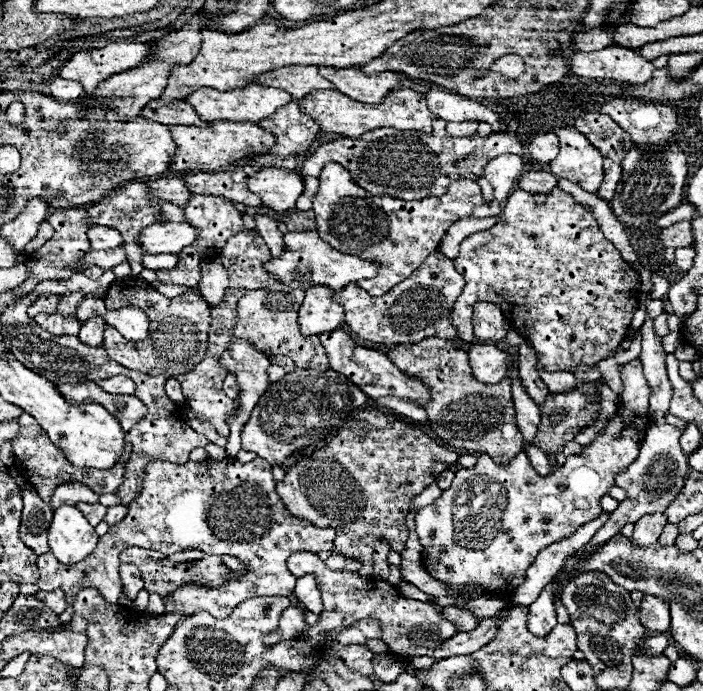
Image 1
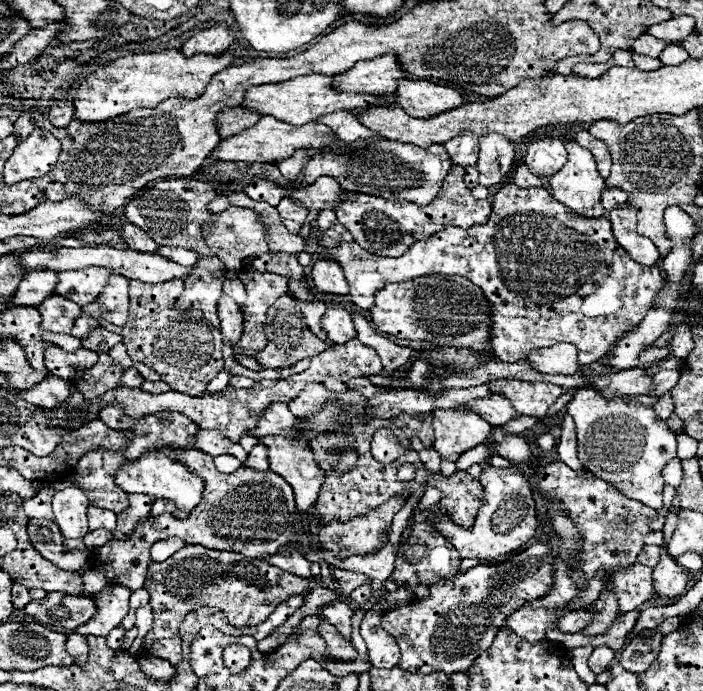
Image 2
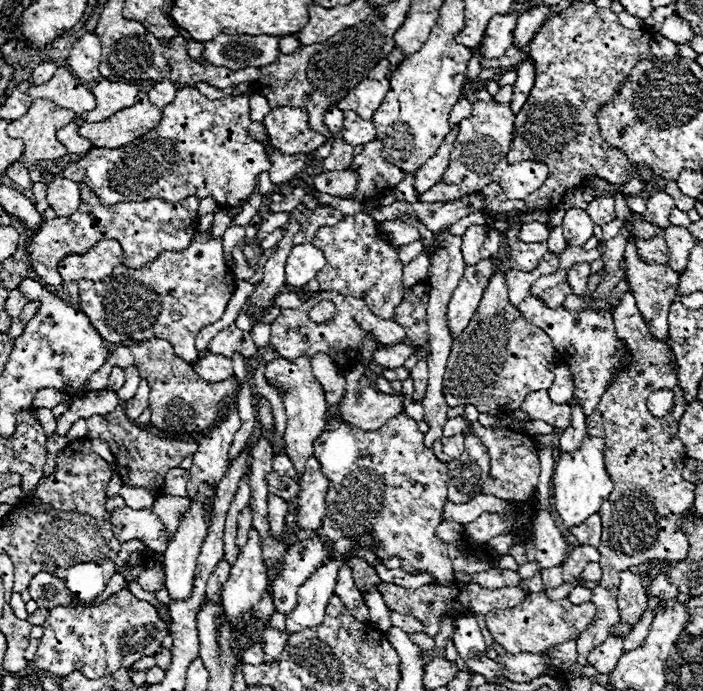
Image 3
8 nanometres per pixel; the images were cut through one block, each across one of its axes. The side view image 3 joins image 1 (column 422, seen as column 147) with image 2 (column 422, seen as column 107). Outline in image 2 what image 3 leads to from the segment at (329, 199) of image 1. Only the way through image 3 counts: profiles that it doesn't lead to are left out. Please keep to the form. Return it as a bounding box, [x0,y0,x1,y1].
[336,166,492,258]

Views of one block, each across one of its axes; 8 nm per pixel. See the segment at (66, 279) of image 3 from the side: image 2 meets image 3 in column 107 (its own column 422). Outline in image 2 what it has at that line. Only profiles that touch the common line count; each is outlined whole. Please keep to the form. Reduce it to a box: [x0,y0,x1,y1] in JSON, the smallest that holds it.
[320,184,666,364]

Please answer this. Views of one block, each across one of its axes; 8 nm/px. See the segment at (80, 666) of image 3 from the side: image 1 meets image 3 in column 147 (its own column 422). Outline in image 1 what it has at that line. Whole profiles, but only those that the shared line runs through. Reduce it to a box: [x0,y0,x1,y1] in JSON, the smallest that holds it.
[288,552,458,658]

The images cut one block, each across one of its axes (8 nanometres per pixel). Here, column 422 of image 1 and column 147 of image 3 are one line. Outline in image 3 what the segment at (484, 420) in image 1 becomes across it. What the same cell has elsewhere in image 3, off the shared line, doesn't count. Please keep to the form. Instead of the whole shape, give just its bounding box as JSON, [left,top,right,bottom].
[75,338,240,436]

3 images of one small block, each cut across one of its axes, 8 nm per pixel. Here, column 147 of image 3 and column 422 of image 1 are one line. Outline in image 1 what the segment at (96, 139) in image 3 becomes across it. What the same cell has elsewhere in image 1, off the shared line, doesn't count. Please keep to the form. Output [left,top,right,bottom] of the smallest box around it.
[300,90,438,138]

